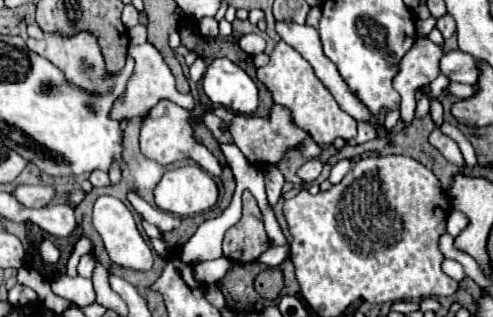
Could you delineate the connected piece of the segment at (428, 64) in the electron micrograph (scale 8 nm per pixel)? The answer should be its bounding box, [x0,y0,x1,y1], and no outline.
[394,39,442,125]

